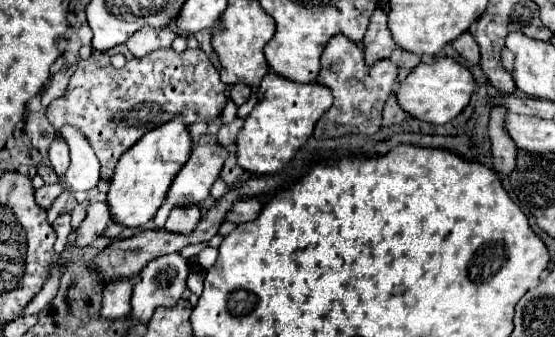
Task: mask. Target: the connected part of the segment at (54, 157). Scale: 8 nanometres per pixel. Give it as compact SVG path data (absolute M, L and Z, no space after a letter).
M53 143L49 149L49 159L51 159L51 167L59 177L59 183L65 183L65 171L69 169L69 161L71 161L67 143Z

